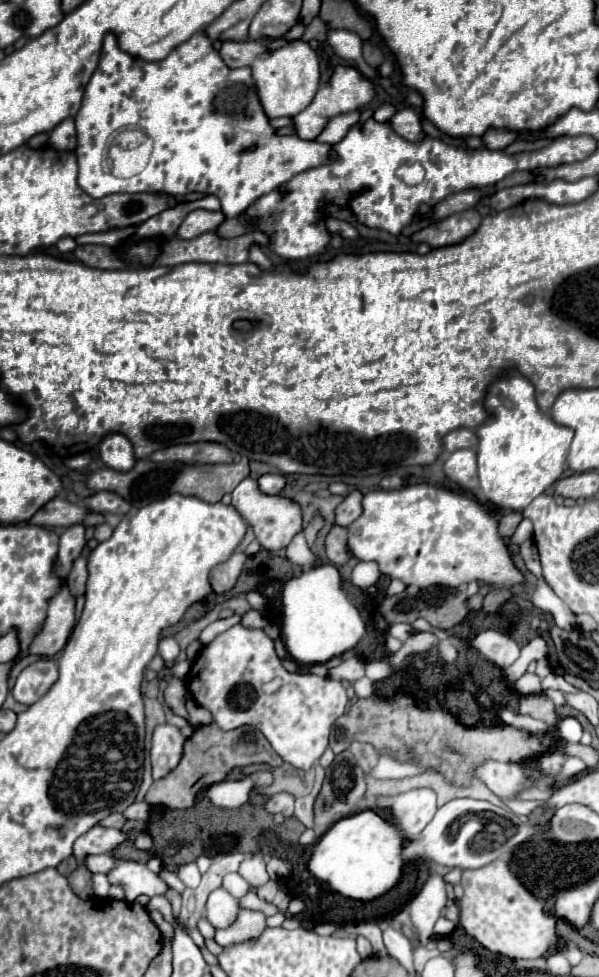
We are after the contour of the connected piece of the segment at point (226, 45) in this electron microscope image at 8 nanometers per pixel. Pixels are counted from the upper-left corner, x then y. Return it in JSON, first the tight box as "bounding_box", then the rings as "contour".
{"bounding_box":[220,41,320,119],"contour":[[[224,41],[220,47],[220,57],[228,67],[252,67],[258,97],[270,119],[274,117],[294,117],[302,113],[316,97],[320,89],[320,61],[316,51],[306,41],[288,41],[286,45],[270,51],[260,41]]]}

